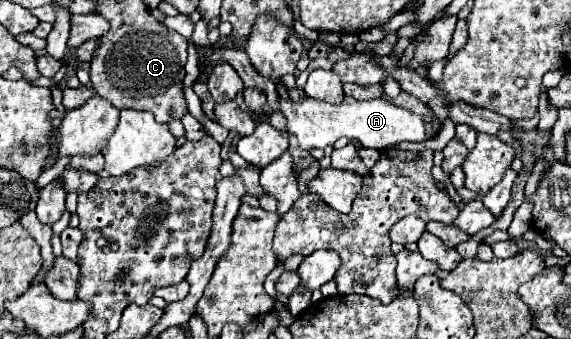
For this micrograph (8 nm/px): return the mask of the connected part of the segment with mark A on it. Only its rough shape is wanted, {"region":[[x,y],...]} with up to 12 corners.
{"region":[[280,99],[302,149],[340,137],[386,149],[426,141],[422,117],[386,99]]}

